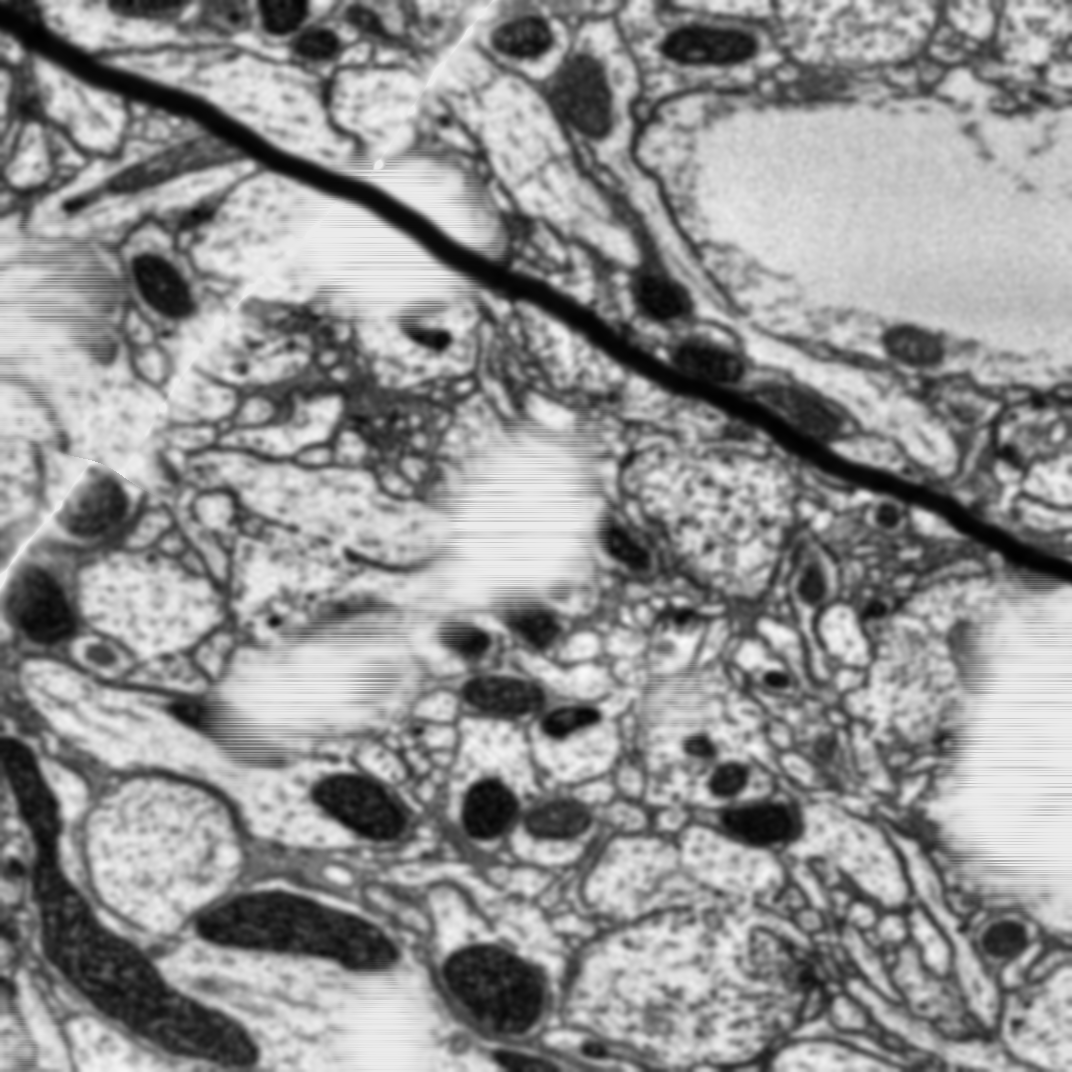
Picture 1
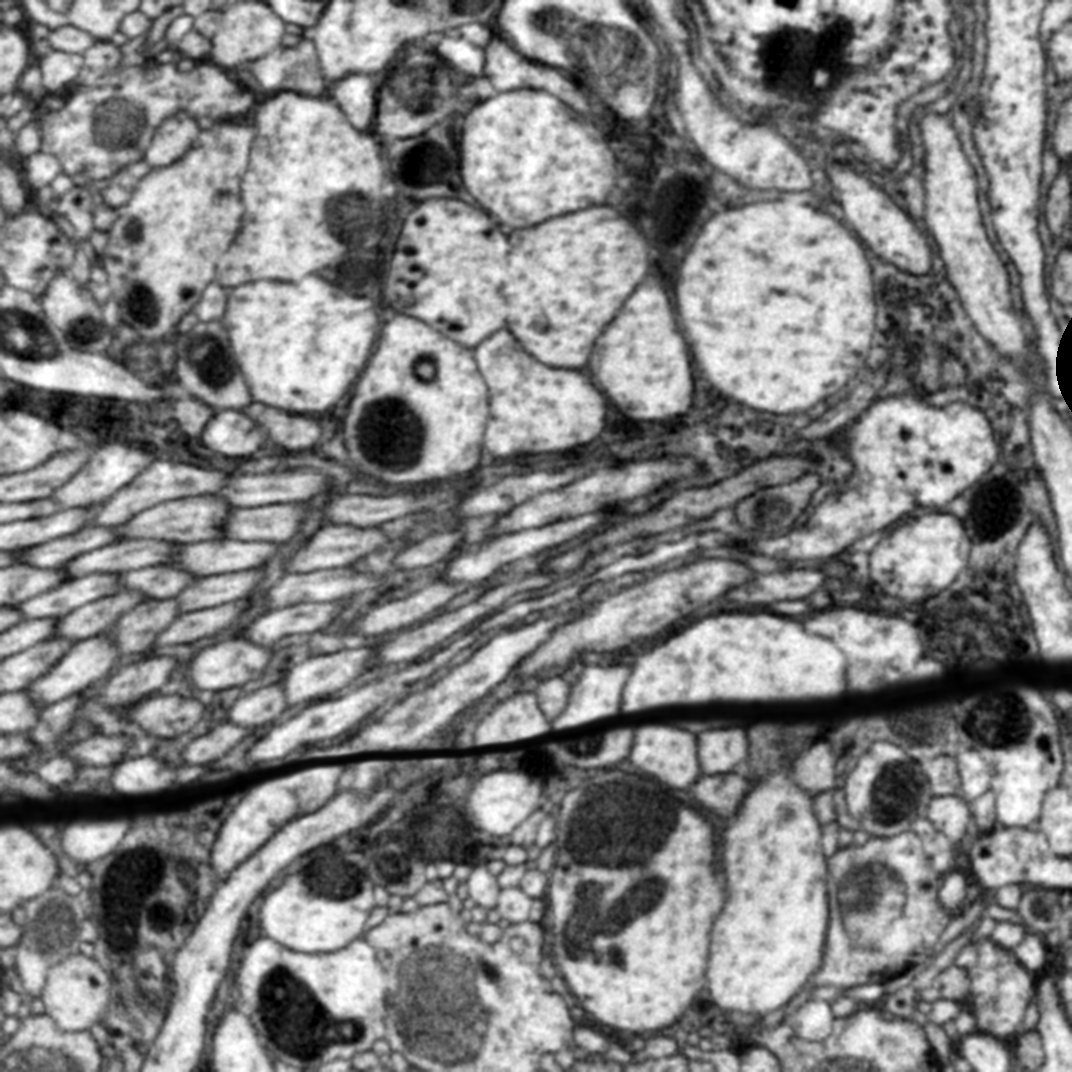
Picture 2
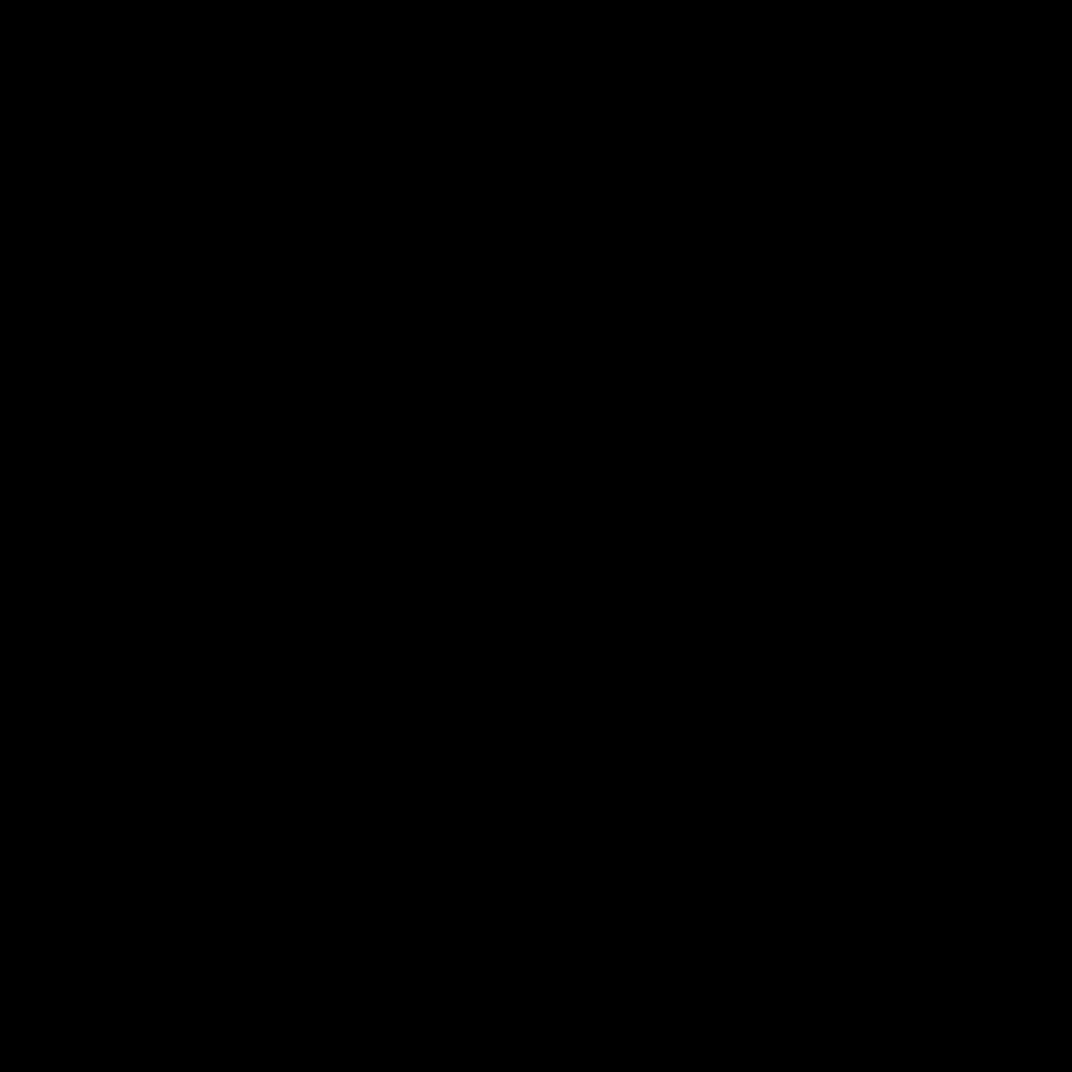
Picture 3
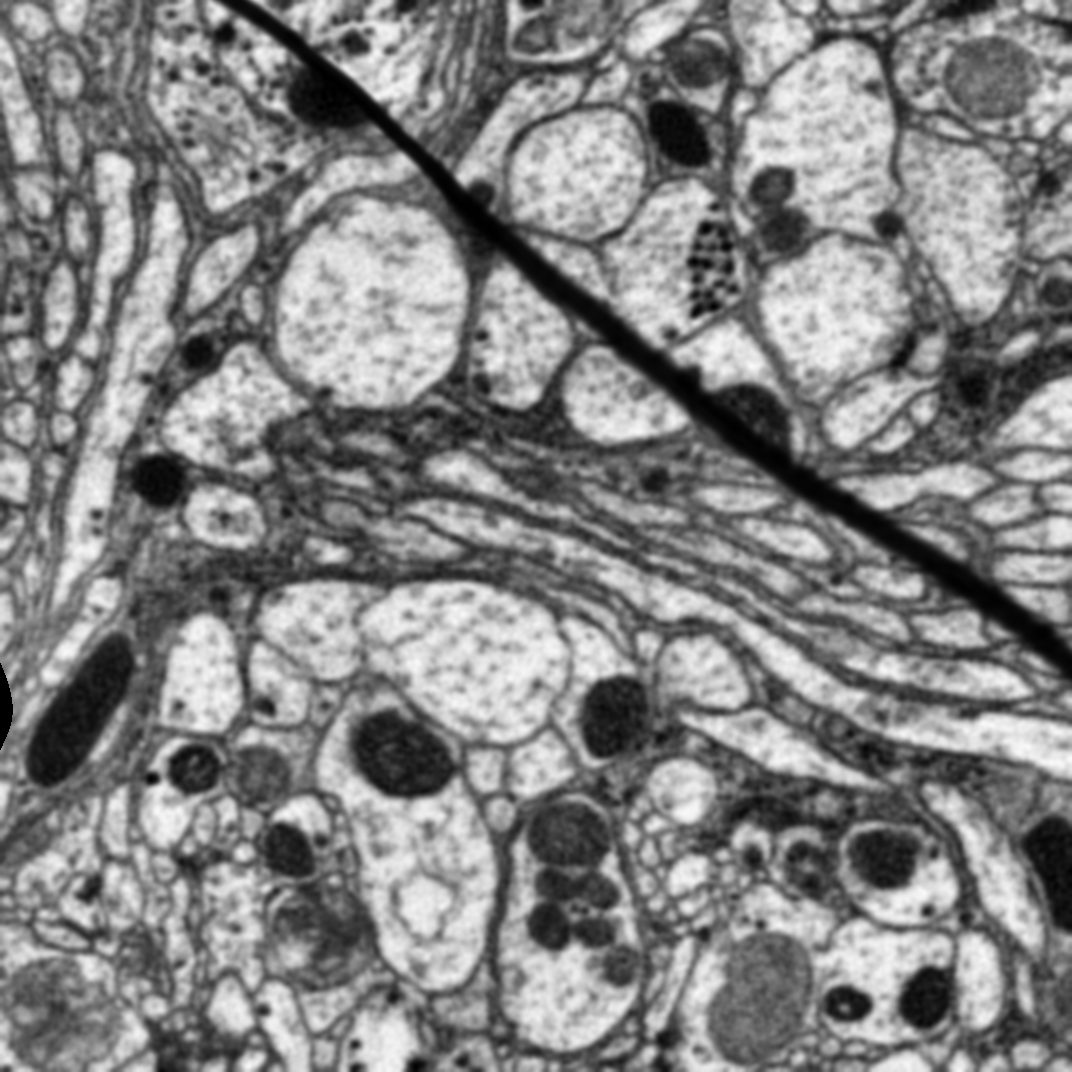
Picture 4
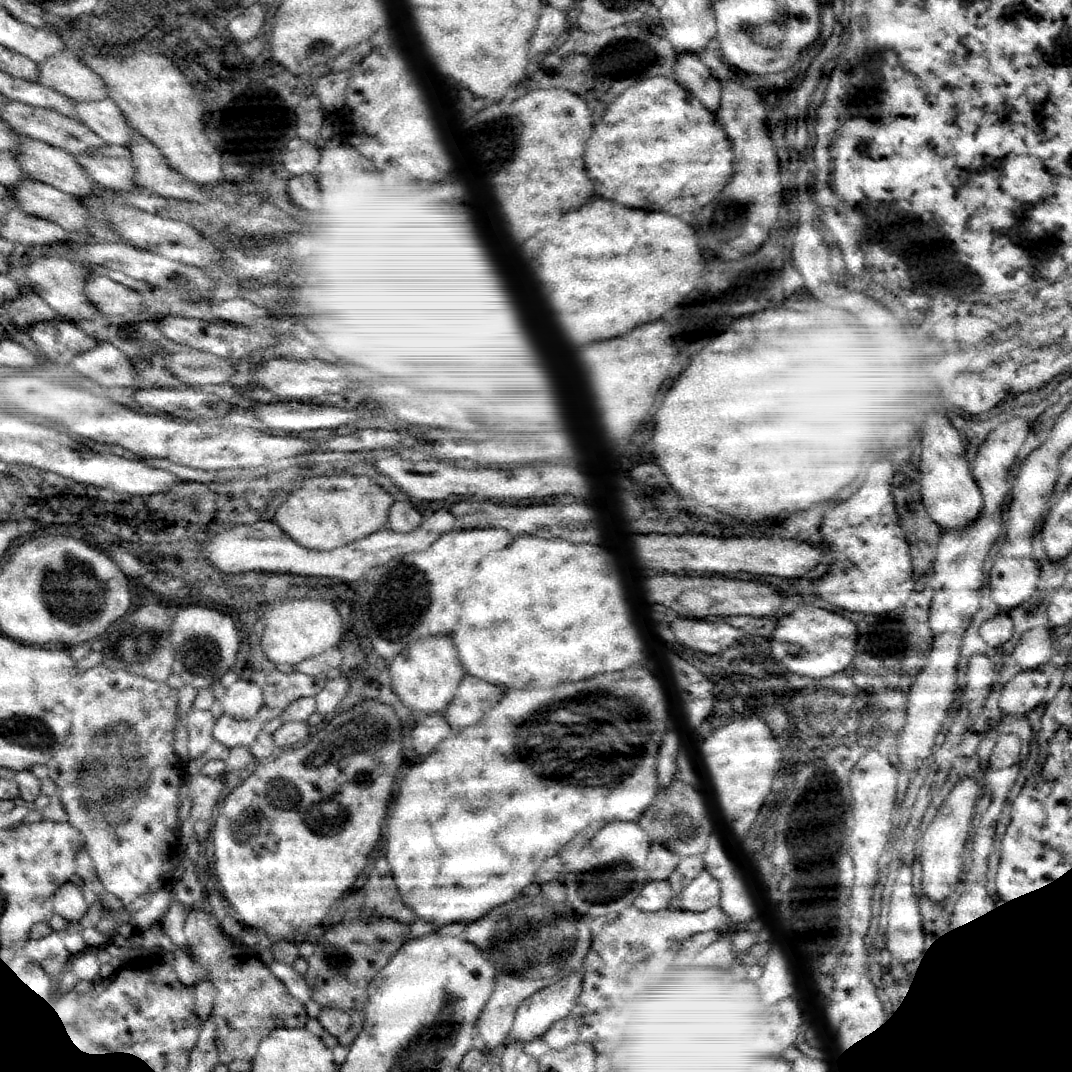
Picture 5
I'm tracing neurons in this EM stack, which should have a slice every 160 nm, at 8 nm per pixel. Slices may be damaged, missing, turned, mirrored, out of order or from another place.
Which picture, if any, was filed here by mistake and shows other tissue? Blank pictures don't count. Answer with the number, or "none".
1

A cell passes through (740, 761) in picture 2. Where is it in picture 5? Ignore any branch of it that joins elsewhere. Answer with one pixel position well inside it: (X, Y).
(474, 698)

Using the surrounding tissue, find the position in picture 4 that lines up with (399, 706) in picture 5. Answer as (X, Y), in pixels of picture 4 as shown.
(558, 801)

